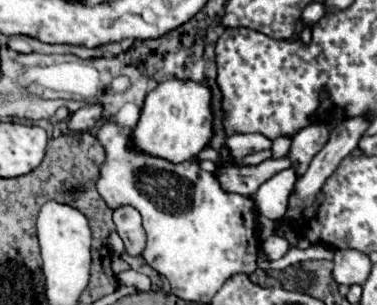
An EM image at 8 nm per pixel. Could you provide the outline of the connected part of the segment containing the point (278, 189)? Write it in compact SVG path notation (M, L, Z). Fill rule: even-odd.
M291 163L291 167L275 173L271 179L267 179L267 181L257 189L257 193L255 193L255 203L257 203L257 213L259 213L259 215L263 215L263 217L267 217L267 219L281 219L281 217L285 215L287 205L289 205L289 195L291 195L293 187L295 187L295 181L297 181L297 175L295 175L297 167L299 167L299 163Z

